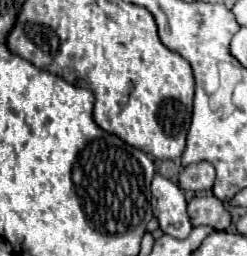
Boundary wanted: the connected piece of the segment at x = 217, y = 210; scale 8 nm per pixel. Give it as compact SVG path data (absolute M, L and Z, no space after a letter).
M194 196L188 202L188 218L192 226L212 226L217 230L226 230L231 223L231 215L224 204L210 196Z

